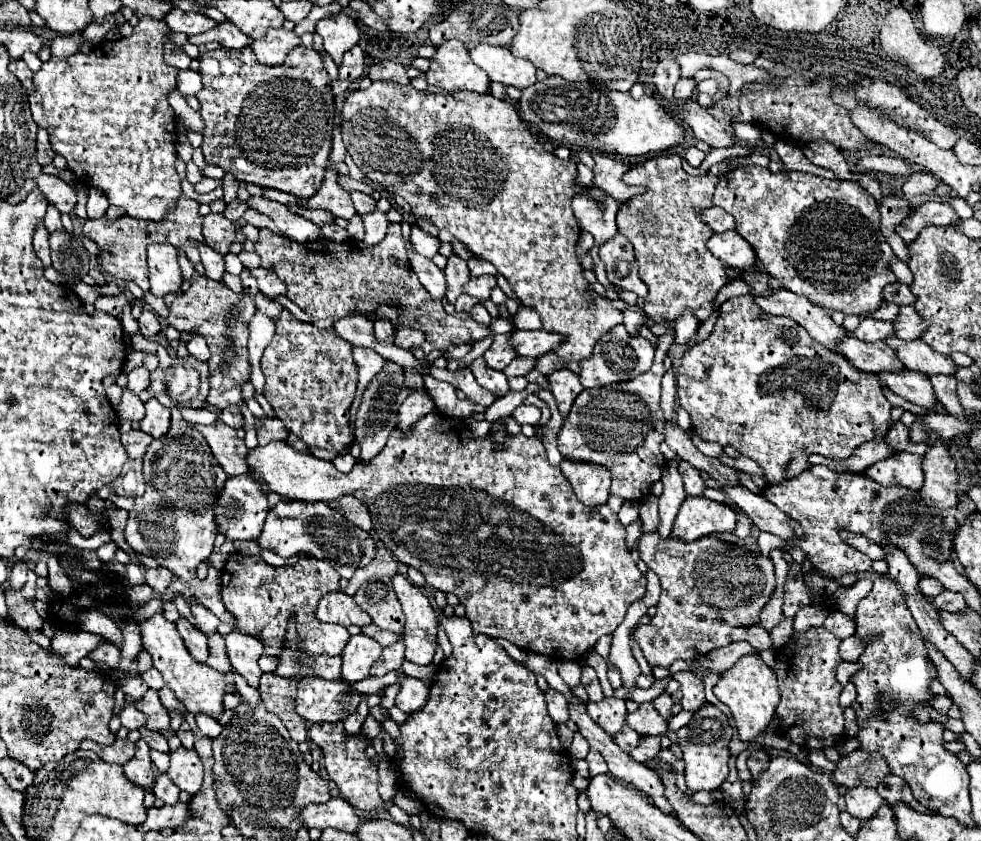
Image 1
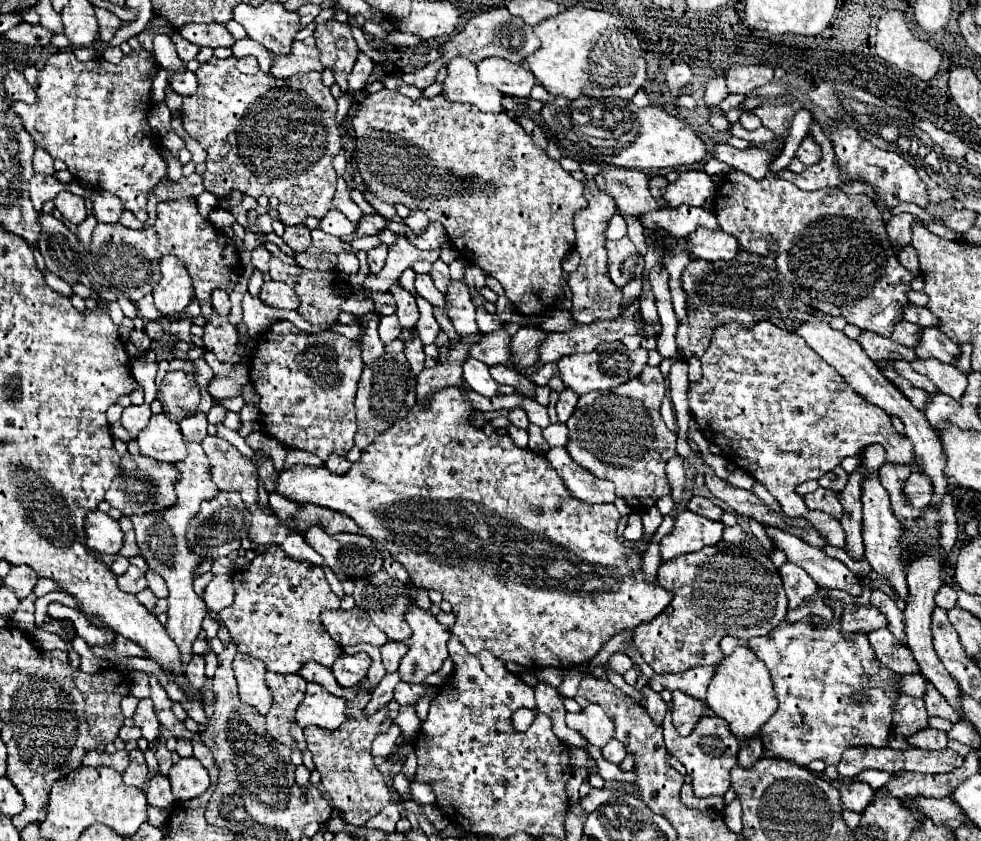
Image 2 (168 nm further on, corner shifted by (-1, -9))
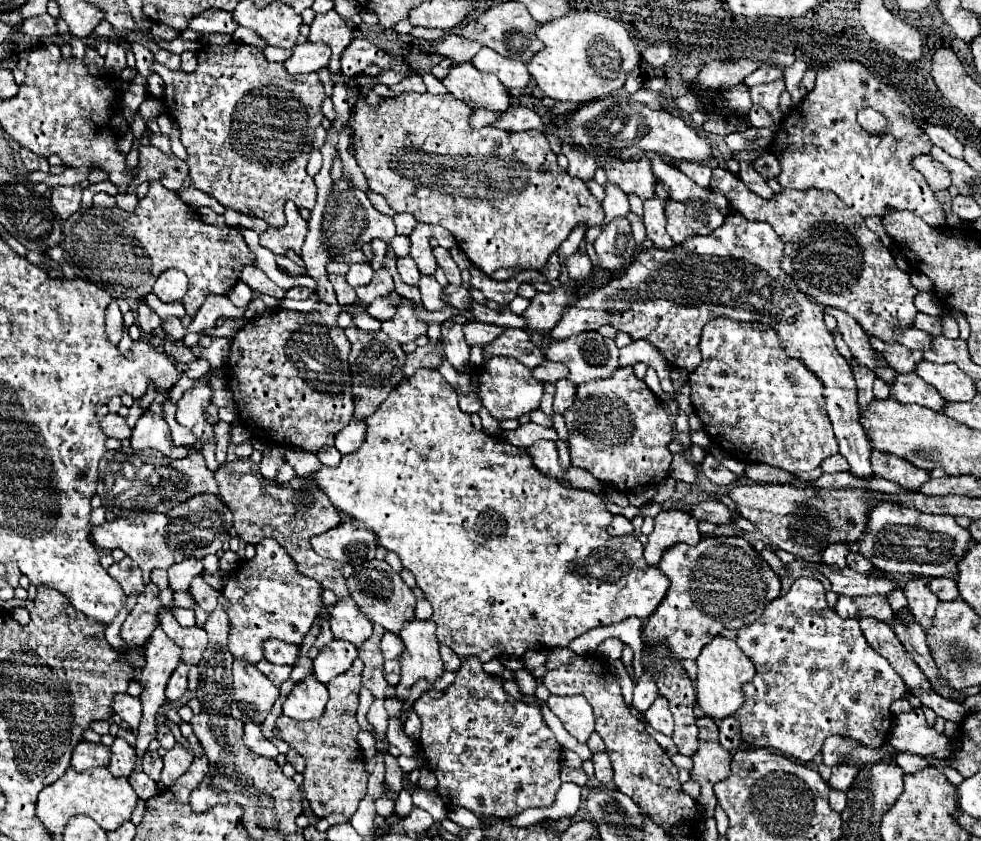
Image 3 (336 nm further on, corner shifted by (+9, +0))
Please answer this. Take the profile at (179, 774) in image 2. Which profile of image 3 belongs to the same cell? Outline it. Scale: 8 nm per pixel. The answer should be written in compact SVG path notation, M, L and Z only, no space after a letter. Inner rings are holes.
M176 743L174 749L170 749L164 755L164 769L162 769L162 785L170 787L174 785L192 765L192 753L188 749L184 749L180 743Z

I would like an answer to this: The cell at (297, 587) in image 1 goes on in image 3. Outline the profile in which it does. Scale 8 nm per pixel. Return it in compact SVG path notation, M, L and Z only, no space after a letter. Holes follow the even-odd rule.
M262 539L256 545L254 559L230 571L222 595L228 599L226 613L230 617L228 651L252 665L264 659L264 641L268 639L300 645L322 611L322 585L302 575L290 553L274 539Z

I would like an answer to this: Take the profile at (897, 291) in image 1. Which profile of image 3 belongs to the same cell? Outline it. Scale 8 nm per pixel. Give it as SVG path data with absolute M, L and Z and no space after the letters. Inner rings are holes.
M918 313L914 317L914 327L930 333L930 335L940 335L942 333L942 325L940 325L940 317L932 317L926 313Z

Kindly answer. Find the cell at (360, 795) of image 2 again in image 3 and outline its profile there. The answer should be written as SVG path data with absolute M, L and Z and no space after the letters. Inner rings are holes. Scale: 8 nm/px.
M354 659L352 667L328 683L330 699L326 711L320 719L314 721L296 721L286 715L280 715L276 727L282 731L282 739L306 759L304 769L304 783L302 791L310 803L314 815L324 817L328 813L338 813L344 817L352 817L358 809L358 803L366 795L368 771L364 769L364 755L358 745L358 731L360 725L356 721L356 707L358 707L358 691L360 691L360 675L362 675L362 661Z

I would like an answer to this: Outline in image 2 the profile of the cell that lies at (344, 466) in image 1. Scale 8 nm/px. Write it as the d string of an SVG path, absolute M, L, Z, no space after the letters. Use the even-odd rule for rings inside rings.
M332 454L332 456L330 456L326 462L324 462L324 466L326 466L330 472L344 474L344 472L348 472L348 468L350 468L350 462L348 462L346 458L338 456L338 454Z

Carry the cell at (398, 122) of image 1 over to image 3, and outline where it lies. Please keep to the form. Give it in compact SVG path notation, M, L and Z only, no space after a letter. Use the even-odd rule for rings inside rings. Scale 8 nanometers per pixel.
M400 93L396 97L384 97L380 99L380 103L370 105L366 101L364 95L358 97L358 103L354 107L354 113L350 117L350 129L352 129L352 141L354 141L354 157L360 165L360 169L364 171L364 175L368 177L368 185L370 191L376 191L380 195L386 197L386 201L394 207L396 213L412 213L420 223L430 223L430 225L442 225L446 227L458 247L466 253L466 257L472 261L472 265L476 265L478 269L482 269L486 275L492 275L496 269L500 267L512 267L512 269L542 269L548 261L548 255L552 251L556 251L560 247L560 243L570 235L570 231L578 225L578 223L590 223L590 225L600 225L604 219L604 211L600 207L600 203L592 197L592 193L588 191L584 181L578 181L576 177L570 177L566 171L562 171L556 163L556 155L552 153L548 139L542 131L504 131L498 129L494 125L482 127L482 129L472 129L470 125L470 117L472 117L474 109L470 105L466 105L464 101L456 99L454 95L446 93L446 95L432 95L432 93Z

